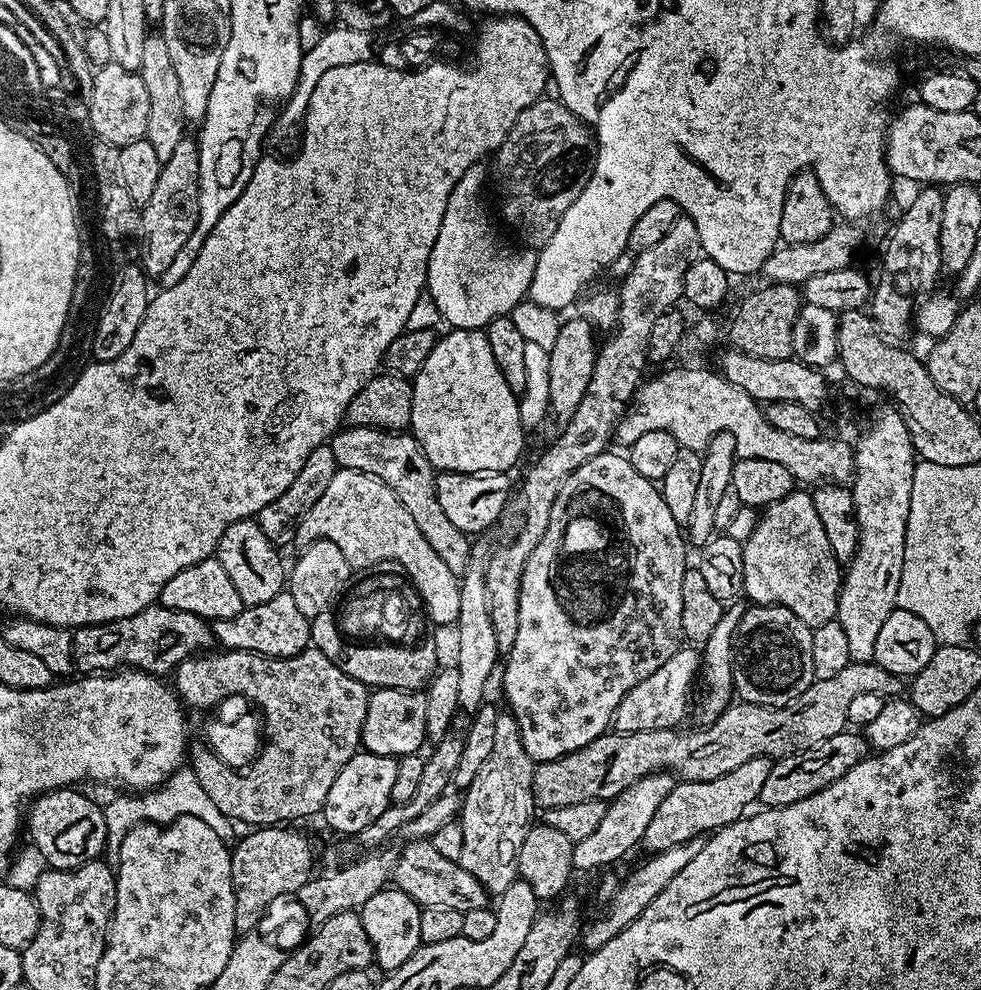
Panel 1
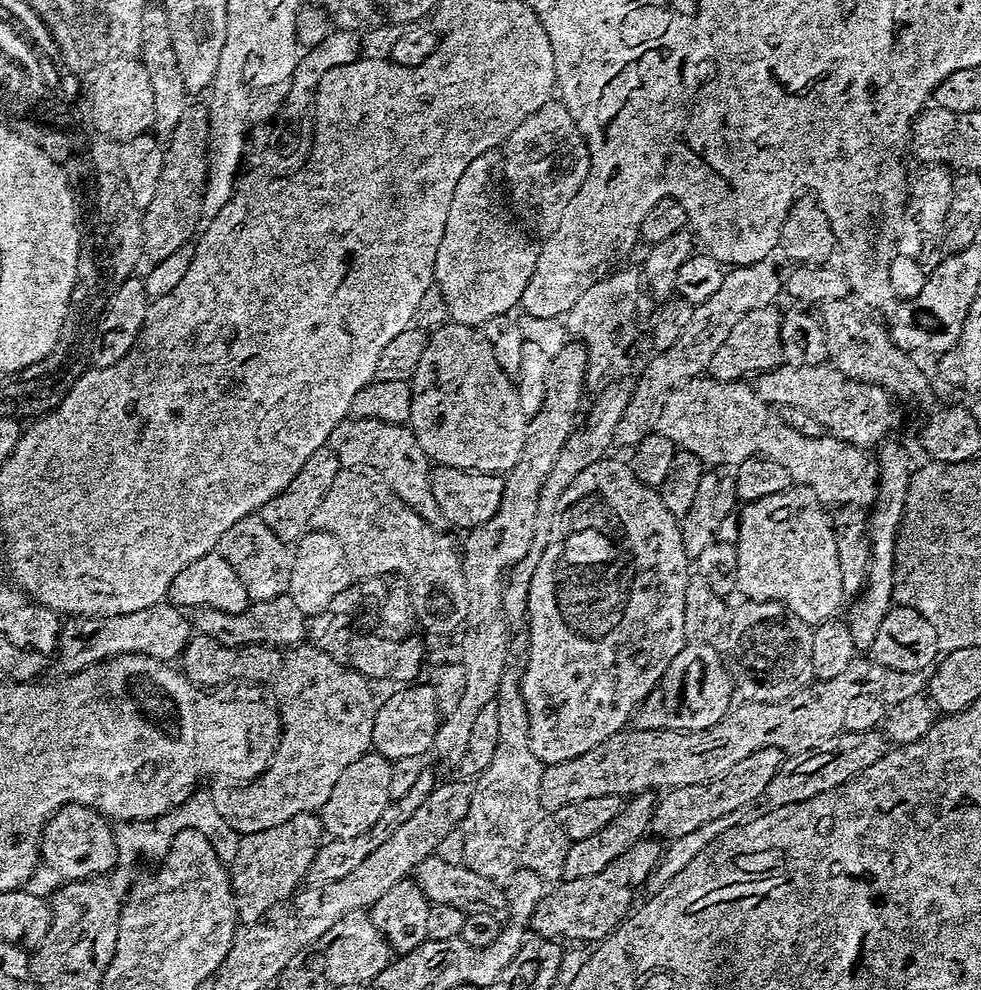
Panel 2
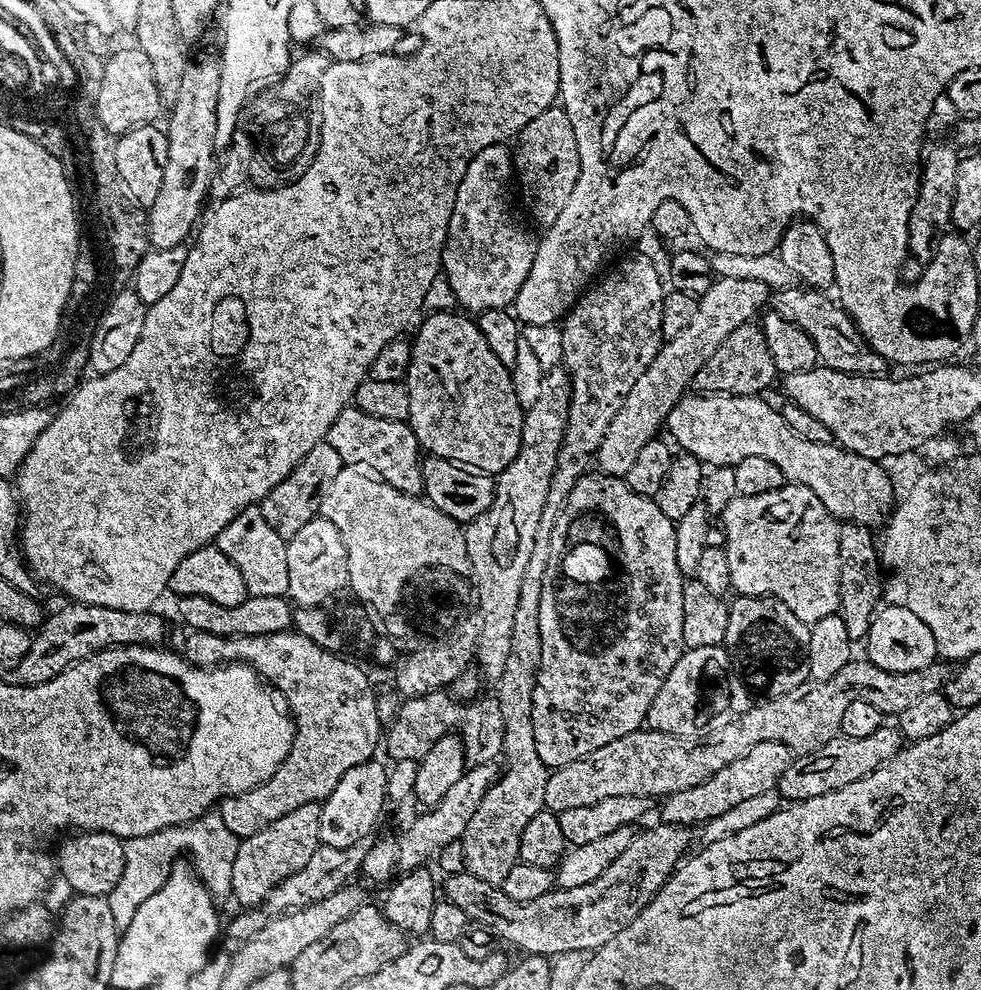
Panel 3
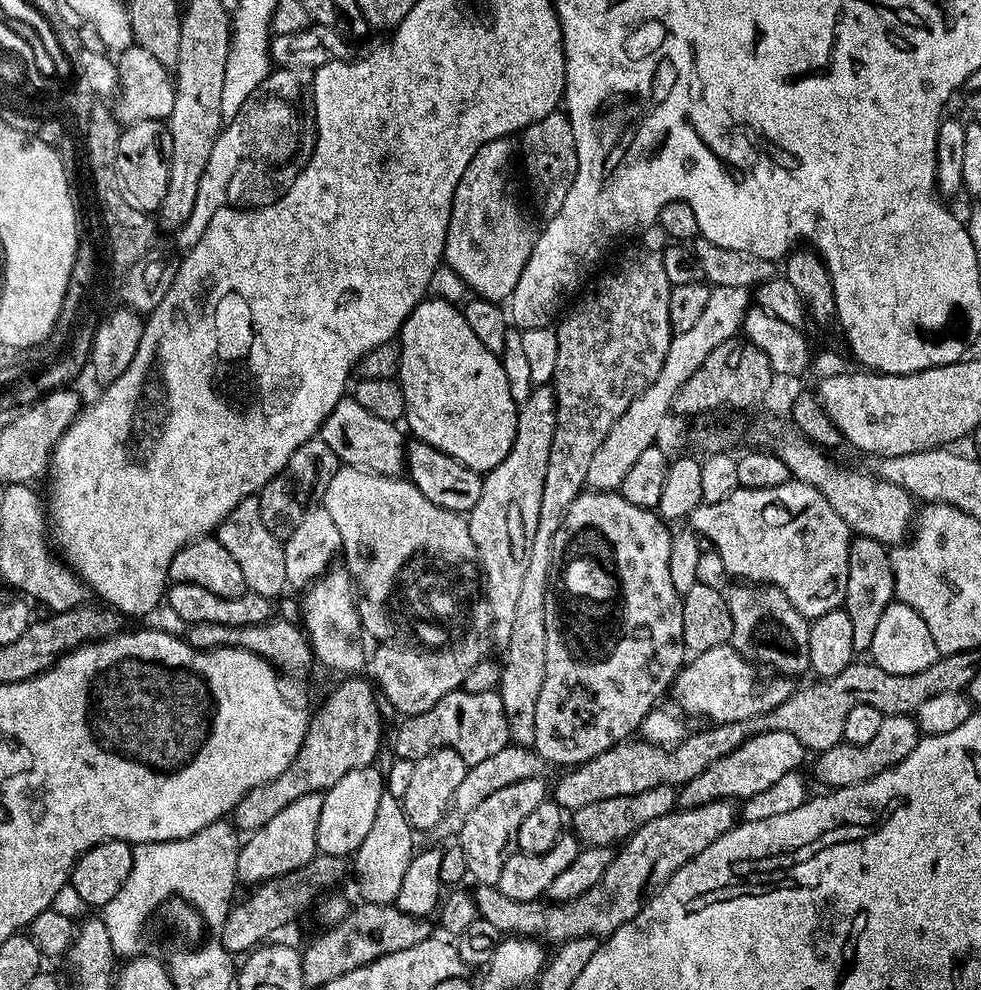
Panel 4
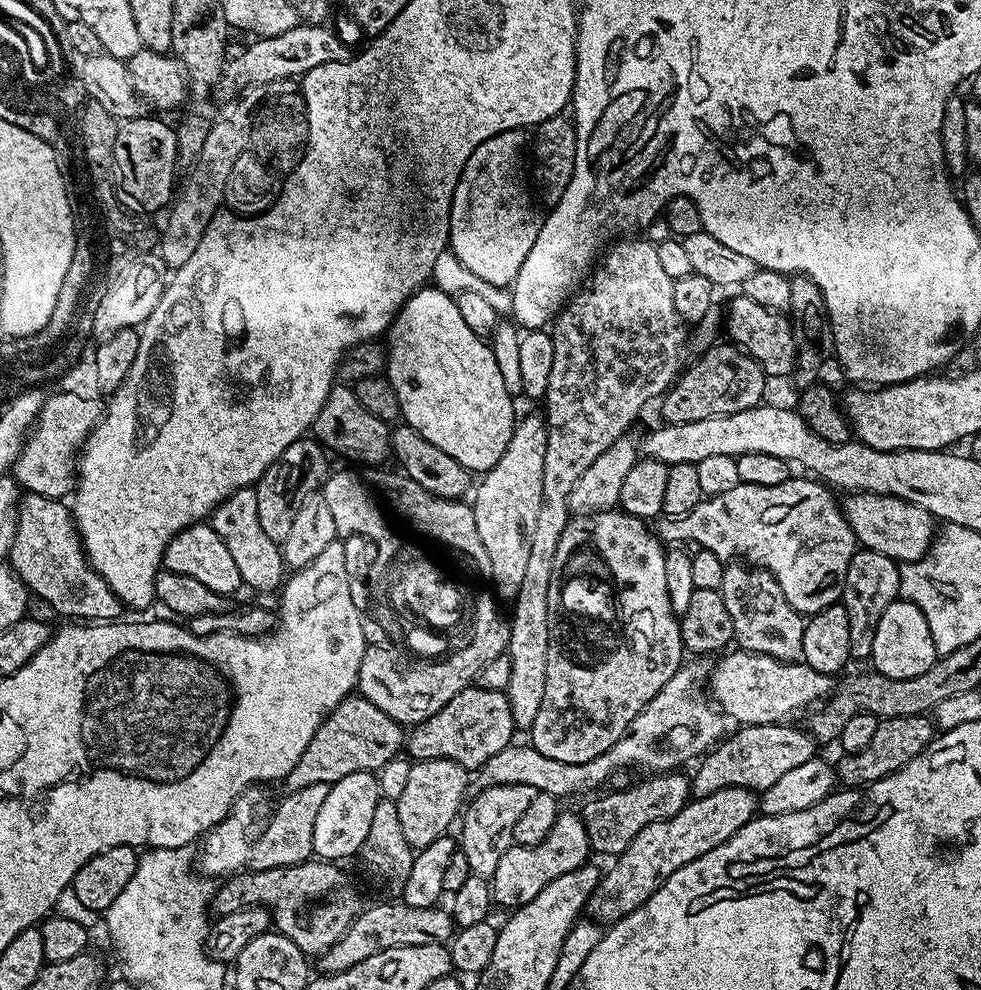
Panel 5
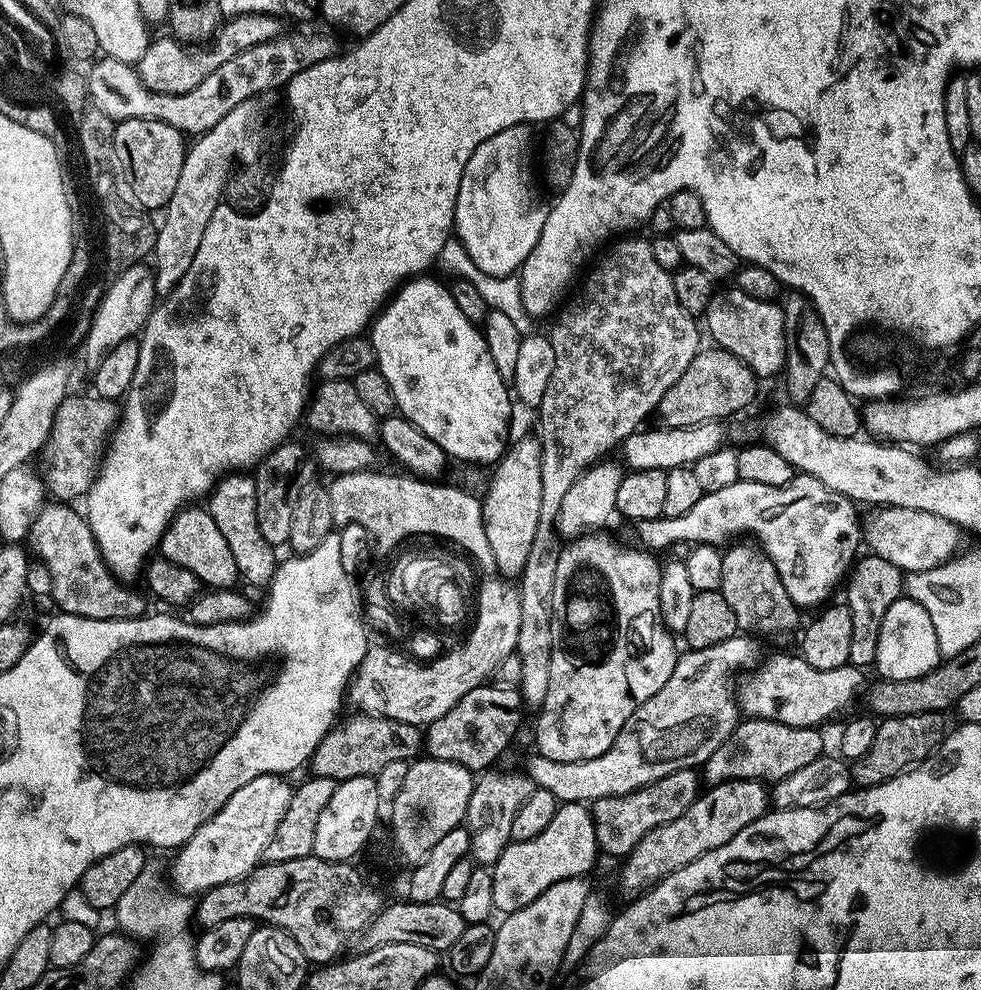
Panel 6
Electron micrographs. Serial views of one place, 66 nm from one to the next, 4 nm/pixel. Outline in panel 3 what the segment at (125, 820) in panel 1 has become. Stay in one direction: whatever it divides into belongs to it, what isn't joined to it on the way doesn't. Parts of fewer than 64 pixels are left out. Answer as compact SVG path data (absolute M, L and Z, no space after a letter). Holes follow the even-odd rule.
M205 814L190 824L179 824L173 828L158 830L154 834L127 837L124 840L126 866L122 870L122 878L118 878L118 886L114 886L114 890L110 890L106 898L110 906L110 914L114 914L117 928L123 930L126 926L130 926L130 918L134 918L134 910L139 904L146 902L150 894L154 894L163 886L166 878L172 873L174 865L183 857L180 856L183 852L192 855L191 867L213 897L231 897L230 874L234 854L238 854L240 842L241 837L226 830L219 814Z

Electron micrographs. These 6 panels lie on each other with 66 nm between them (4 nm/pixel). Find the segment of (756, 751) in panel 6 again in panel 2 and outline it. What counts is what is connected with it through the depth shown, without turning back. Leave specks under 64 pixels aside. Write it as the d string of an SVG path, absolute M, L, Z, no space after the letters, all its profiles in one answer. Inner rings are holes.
M758 750L758 754L750 754L750 758L738 762L731 770L726 770L722 778L709 784L698 786L682 786L667 789L657 799L656 809L652 812L650 832L661 841L677 840L682 834L691 834L706 822L714 822L714 818L722 818L722 814L740 812L748 808L756 799L763 797L768 791L770 780L778 774L780 765L786 757L783 752L774 750Z

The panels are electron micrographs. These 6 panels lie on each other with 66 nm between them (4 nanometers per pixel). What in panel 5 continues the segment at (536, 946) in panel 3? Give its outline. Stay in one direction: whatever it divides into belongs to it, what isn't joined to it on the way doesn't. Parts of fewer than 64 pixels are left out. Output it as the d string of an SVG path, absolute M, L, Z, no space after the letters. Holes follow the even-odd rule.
M723 788L709 796L689 799L688 805L678 810L674 818L666 818L662 822L650 822L650 826L646 826L646 830L642 830L638 838L630 842L628 849L609 863L612 865L609 866L608 872L606 868L601 875L600 884L588 900L587 915L592 915L589 917L601 926L618 923L622 918L626 918L634 910L643 906L663 886L664 880L670 878L670 874L682 870L682 866L694 862L694 858L702 858L702 854L714 850L714 846L722 846L722 842L729 840L735 832L742 830L742 826L750 823L757 812L758 796L751 788Z

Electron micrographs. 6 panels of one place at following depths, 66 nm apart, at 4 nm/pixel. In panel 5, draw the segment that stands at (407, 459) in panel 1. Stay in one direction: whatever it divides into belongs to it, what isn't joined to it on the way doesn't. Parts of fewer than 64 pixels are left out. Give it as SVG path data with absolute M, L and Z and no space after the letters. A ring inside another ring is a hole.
M333 386L330 394L326 398L326 402L322 406L322 410L318 410L318 418L314 418L310 429L311 435L324 445L329 453L337 452L340 456L349 456L352 460L361 460L364 466L380 466L384 459L389 459L390 449L392 446L392 437L390 428L387 423L378 418L374 418L374 414L370 414L370 410L366 410L362 406L362 402L358 402L355 391L348 386Z

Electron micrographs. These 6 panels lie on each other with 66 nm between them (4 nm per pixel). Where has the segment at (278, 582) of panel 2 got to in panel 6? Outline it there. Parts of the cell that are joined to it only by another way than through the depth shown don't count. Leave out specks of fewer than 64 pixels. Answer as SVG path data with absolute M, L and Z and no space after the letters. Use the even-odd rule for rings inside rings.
M225 474L216 481L206 500L210 518L218 526L218 531L226 538L230 550L234 553L234 562L240 571L240 580L248 584L267 586L276 573L278 563L277 549L266 538L262 538L262 530L258 530L258 514L256 513L256 481L248 474Z

